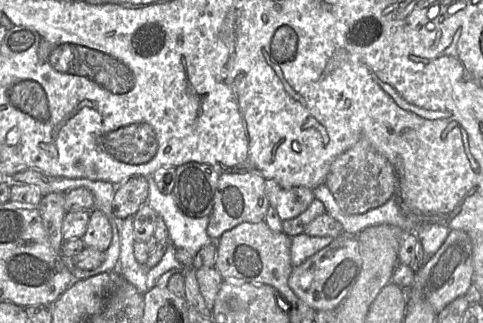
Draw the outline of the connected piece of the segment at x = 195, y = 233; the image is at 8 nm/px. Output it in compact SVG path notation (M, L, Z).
M149 177L147 204L164 220L169 232L168 242L174 247L196 254L213 242L207 234L209 217L194 218L185 215L173 195L162 193L152 177Z

